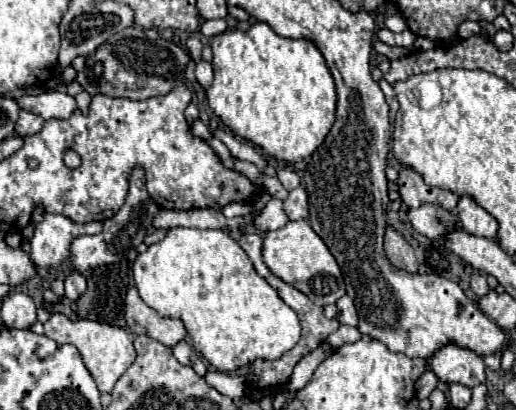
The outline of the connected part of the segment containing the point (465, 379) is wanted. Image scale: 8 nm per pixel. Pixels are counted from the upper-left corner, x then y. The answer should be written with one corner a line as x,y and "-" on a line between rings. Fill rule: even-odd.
456,343
440,347
428,361
430,369
442,383
460,383
466,387
476,387
486,381
484,359

